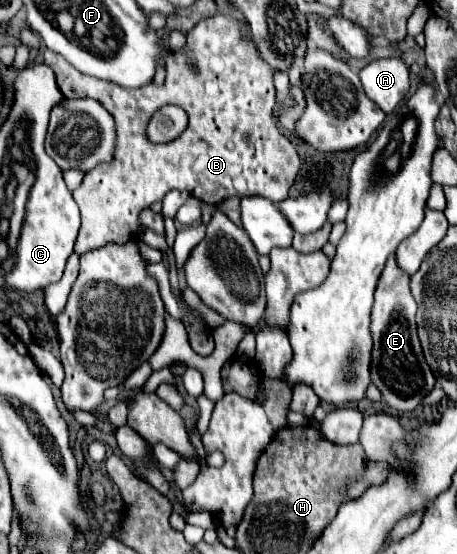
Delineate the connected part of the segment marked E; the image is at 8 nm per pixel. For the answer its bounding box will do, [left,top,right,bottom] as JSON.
[371,256,435,410]

